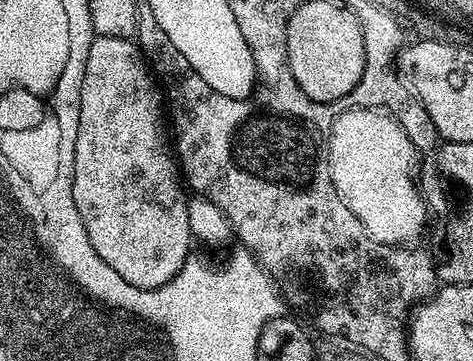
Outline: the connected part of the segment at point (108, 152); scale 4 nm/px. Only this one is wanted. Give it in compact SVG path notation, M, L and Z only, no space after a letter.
M96 37L92 42L88 58L86 59L86 71L82 79L82 91L80 92L80 118L78 119L78 139L74 147L74 175L72 176L72 190L74 191L74 203L78 207L78 215L82 215L82 223L86 227L86 235L90 237L90 243L94 245L94 251L126 279L134 287L143 289L157 289L174 279L178 271L190 259L188 253L194 246L194 238L190 229L190 216L187 214L189 198L184 197L186 192L185 182L182 180L181 168L174 156L173 146L170 144L170 133L164 130L166 125L166 101L162 96L161 86L150 68L144 50L135 40L126 37Z

